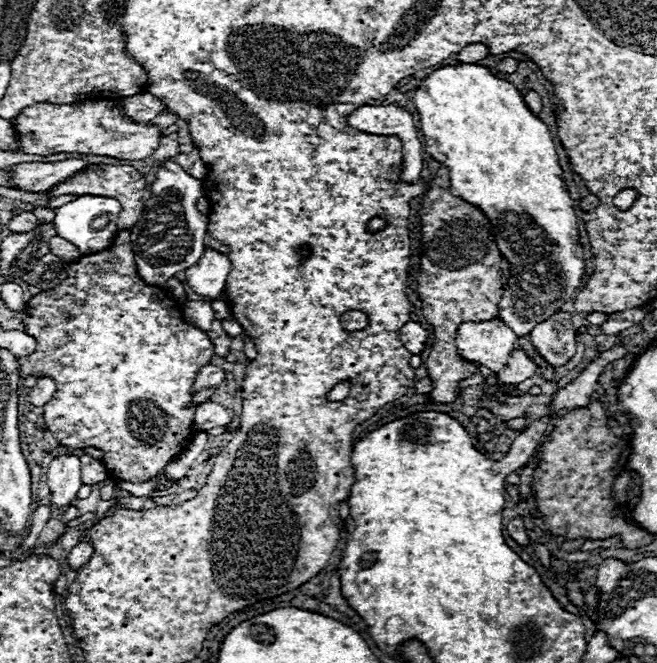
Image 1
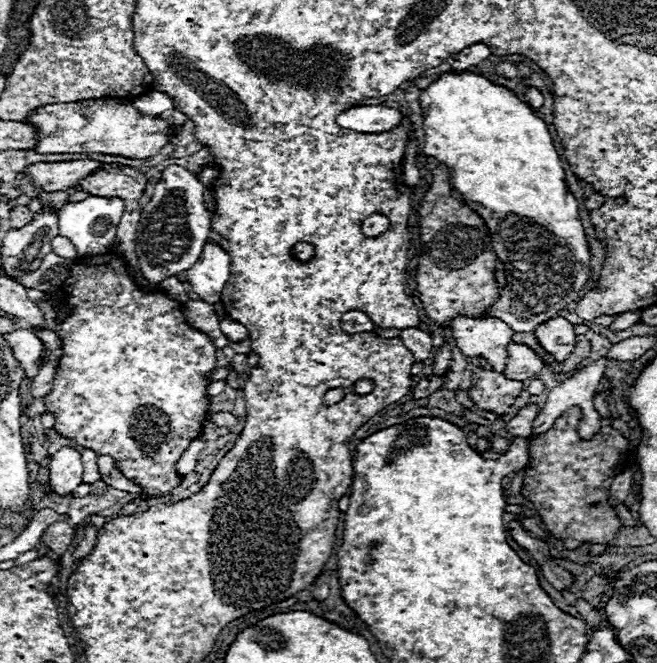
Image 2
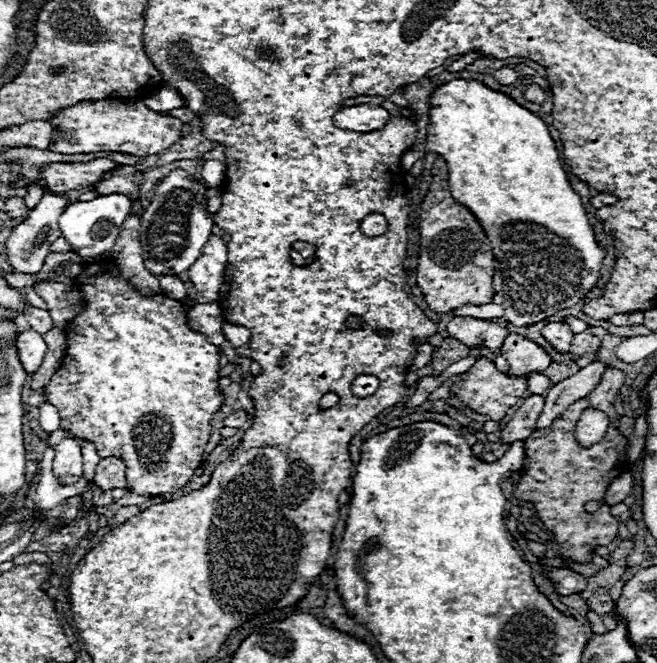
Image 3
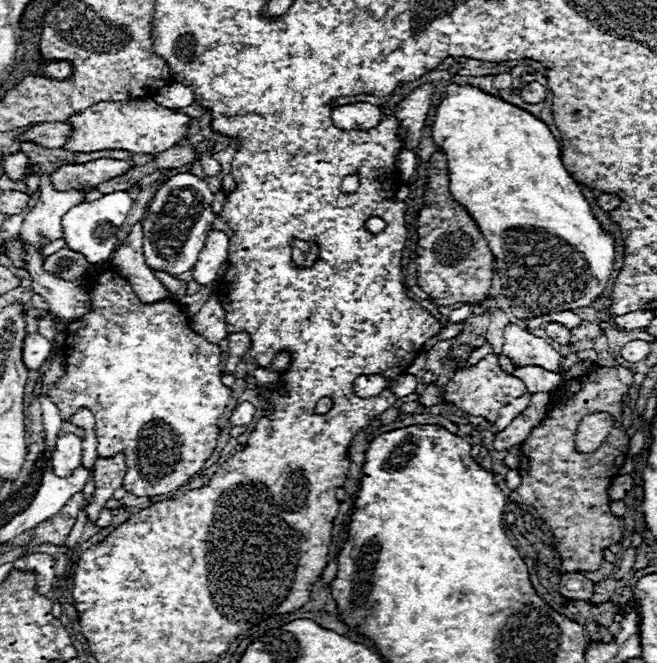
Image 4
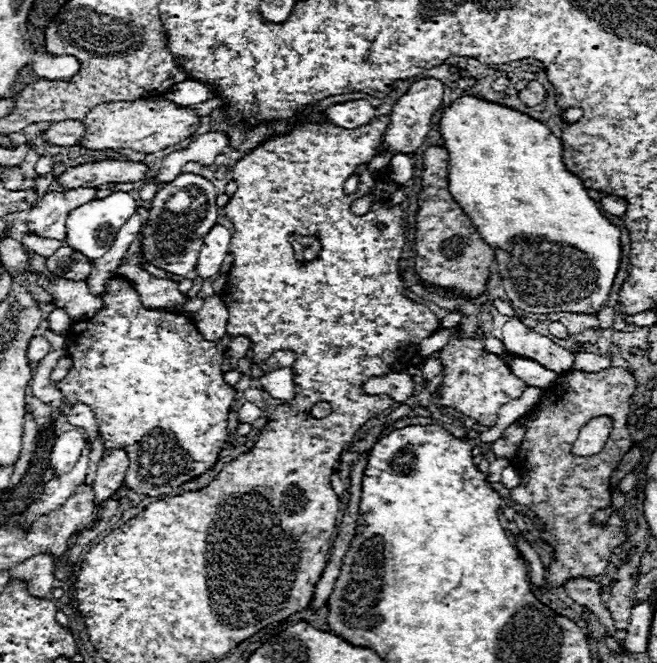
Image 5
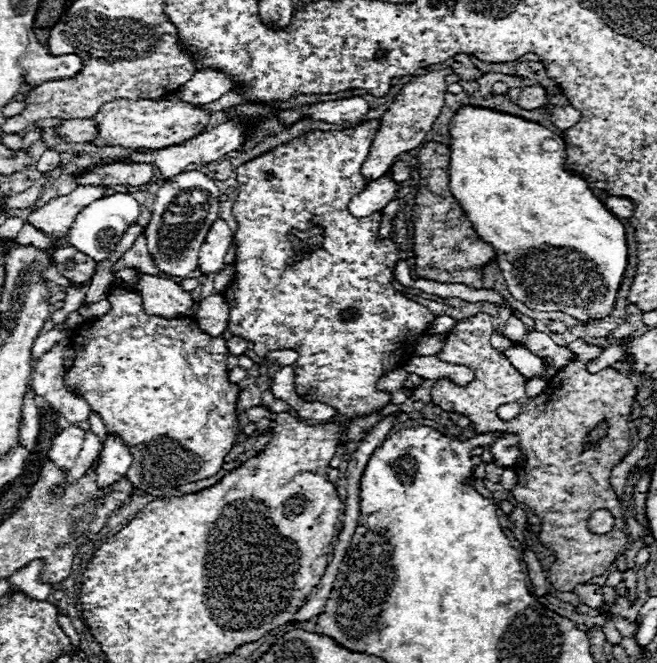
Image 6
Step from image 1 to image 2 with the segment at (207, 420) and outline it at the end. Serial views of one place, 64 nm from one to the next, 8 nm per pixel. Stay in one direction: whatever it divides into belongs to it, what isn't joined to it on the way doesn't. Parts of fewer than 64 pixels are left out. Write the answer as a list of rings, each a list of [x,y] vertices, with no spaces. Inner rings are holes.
[[[212,412],[212,414],[208,414],[208,418],[216,424],[216,426],[234,426],[238,420],[236,420],[236,416],[234,414],[230,414],[230,412]]]

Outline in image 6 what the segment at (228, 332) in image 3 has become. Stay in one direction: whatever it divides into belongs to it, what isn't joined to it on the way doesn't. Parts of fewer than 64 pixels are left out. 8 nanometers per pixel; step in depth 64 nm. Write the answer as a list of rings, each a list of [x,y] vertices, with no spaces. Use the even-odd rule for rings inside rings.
[[[232,336],[232,338],[228,340],[228,352],[230,352],[232,356],[242,356],[248,348],[250,348],[250,342],[246,342],[244,338]]]

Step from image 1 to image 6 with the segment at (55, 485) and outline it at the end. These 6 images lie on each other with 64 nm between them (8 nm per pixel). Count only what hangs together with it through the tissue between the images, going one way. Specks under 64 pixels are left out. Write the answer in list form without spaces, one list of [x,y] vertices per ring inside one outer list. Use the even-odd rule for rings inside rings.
[[[78,426],[66,428],[62,430],[54,440],[52,440],[52,448],[48,452],[48,458],[62,468],[64,472],[70,470],[78,458],[78,452],[82,448],[82,440],[84,440],[84,430]]]

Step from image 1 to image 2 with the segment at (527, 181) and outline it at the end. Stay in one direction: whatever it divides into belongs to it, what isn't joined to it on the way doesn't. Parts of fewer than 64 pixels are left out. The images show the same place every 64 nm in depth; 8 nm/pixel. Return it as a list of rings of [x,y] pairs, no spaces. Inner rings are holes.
[[[464,70],[464,72],[446,72],[438,80],[428,84],[420,92],[420,106],[422,106],[422,114],[424,114],[424,126],[422,128],[424,128],[424,138],[426,138],[422,154],[432,156],[438,162],[448,166],[452,196],[462,200],[466,206],[470,206],[480,216],[484,216],[484,222],[488,224],[490,234],[492,234],[494,250],[496,250],[498,258],[504,262],[504,270],[506,270],[506,288],[504,290],[510,292],[510,294],[500,294],[500,300],[492,308],[486,310],[486,315],[504,320],[514,332],[532,332],[538,324],[542,324],[544,320],[556,316],[558,310],[564,310],[570,302],[576,302],[580,298],[582,288],[590,280],[590,250],[588,250],[588,242],[586,242],[586,236],[584,236],[582,222],[578,218],[578,202],[576,202],[574,194],[568,192],[568,186],[564,182],[564,170],[562,170],[558,152],[554,148],[552,136],[550,136],[546,124],[534,114],[534,110],[528,104],[524,104],[512,90],[508,90],[506,86],[494,84],[488,78],[484,78],[480,74],[474,74],[474,72],[468,72],[468,70]]]

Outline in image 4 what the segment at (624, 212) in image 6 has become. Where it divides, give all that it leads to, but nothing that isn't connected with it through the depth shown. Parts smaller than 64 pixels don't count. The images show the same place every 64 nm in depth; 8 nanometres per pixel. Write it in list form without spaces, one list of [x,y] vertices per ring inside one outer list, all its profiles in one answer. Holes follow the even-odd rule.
[[[600,194],[598,198],[596,198],[596,204],[602,208],[602,210],[614,210],[614,208],[618,208],[618,204],[620,204],[620,198],[616,196],[616,194]]]

